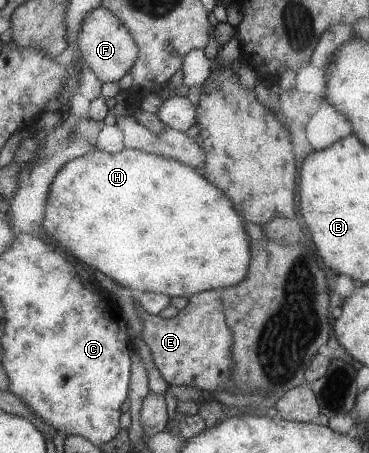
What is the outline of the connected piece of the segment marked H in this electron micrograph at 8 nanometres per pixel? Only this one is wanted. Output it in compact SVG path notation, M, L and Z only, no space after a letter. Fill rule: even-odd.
M95 149L65 162L61 170L57 172L49 186L41 228L43 228L43 232L48 236L48 239L55 240L63 250L69 250L69 254L73 254L87 269L98 270L109 277L116 285L129 288L134 294L153 292L171 298L188 298L199 292L221 290L233 286L247 276L250 237L245 231L243 222L239 212L235 212L231 200L227 200L227 196L219 188L215 188L213 184L209 184L209 180L205 180L200 168L192 168L183 164L183 162L148 154L141 150L137 151L136 149L123 149L113 154Z

